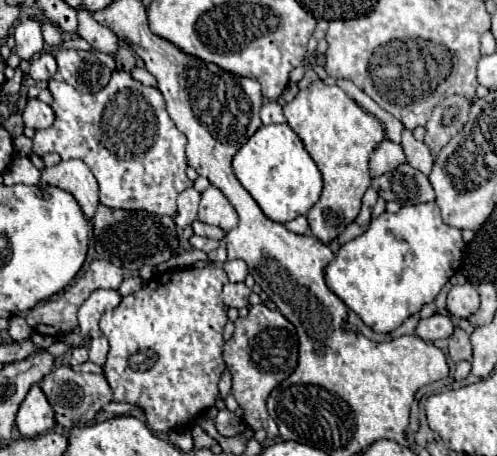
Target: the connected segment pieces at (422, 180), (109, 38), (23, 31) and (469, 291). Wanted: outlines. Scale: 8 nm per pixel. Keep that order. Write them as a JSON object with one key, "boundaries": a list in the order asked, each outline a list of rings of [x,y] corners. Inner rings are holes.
{"boundaries":[[[[404,164],[372,180],[372,188],[386,202],[394,200],[400,204],[420,204],[432,202],[434,190],[430,180],[416,168]]],[[[76,10],[78,12],[78,36],[84,38],[92,48],[114,56],[118,50],[118,38],[108,30],[106,26],[100,26],[96,20],[92,20],[92,14],[86,10]]],[[[34,18],[28,20],[20,20],[16,30],[16,54],[20,60],[30,60],[32,54],[40,52],[44,46],[42,40],[42,30],[40,30],[40,22],[36,22]]],[[[462,284],[462,286],[452,286],[448,292],[448,312],[456,318],[468,318],[474,314],[480,306],[480,296],[472,284]]]]}

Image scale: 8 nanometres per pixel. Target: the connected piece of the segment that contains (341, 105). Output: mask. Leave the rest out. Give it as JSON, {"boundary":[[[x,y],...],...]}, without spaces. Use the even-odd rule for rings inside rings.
{"boundary":[[[316,80],[310,88],[300,90],[296,98],[284,104],[284,116],[288,126],[300,136],[306,152],[312,156],[324,178],[324,190],[320,200],[306,214],[310,230],[322,242],[334,240],[360,212],[360,200],[370,188],[368,158],[372,150],[384,140],[384,128],[376,116],[360,108],[338,86]]]}

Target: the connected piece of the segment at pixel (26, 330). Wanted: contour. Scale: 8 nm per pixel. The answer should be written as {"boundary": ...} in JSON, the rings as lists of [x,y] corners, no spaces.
{"boundary":[[[16,316],[14,320],[10,320],[10,336],[14,340],[26,340],[32,334],[32,328],[26,324],[26,320],[22,316]]]}

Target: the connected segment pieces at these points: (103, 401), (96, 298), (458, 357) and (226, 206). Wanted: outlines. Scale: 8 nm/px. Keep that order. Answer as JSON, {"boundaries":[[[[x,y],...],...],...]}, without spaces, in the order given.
{"boundaries":[[[[58,366],[50,374],[46,374],[40,382],[40,388],[44,396],[48,398],[56,426],[70,430],[74,422],[88,422],[92,420],[108,402],[112,402],[112,388],[104,376],[98,374],[86,374],[86,372],[74,372],[70,366]]],[[[94,290],[88,300],[78,310],[78,326],[84,338],[98,338],[100,336],[100,316],[106,310],[114,310],[120,304],[120,294],[116,290]]],[[[456,328],[454,332],[452,332],[452,336],[448,338],[448,342],[450,342],[450,358],[452,358],[452,362],[454,364],[458,364],[458,362],[462,362],[462,360],[472,360],[472,346],[470,346],[470,336],[464,332],[464,330],[460,330],[460,328]]],[[[210,186],[208,190],[202,192],[198,220],[204,224],[210,224],[210,226],[218,226],[224,232],[230,232],[232,228],[238,226],[236,210],[232,208],[228,198],[216,186]]]]}

